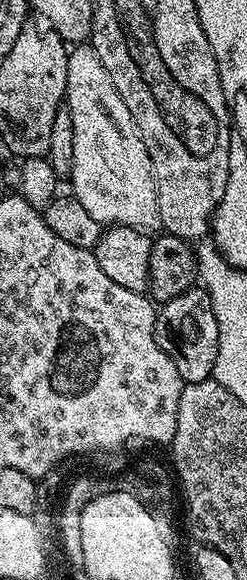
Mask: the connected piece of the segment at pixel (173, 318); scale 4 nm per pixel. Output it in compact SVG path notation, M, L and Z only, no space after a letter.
M190 288L179 296L160 303L157 310L157 343L171 355L171 364L179 372L182 383L201 382L210 377L219 352L219 324L204 288Z

